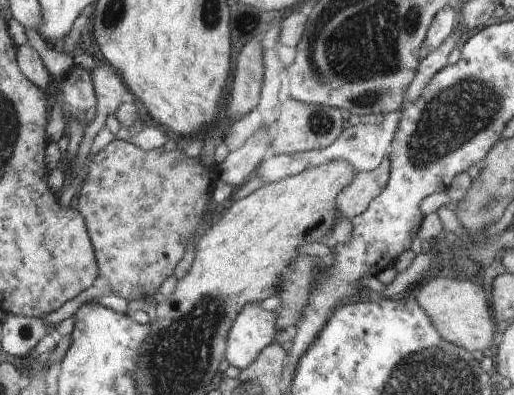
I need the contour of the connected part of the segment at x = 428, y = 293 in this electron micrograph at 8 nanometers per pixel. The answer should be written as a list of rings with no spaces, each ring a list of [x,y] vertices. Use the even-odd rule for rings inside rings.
[[[428,277],[418,288],[415,284],[408,290],[417,305],[428,315],[428,320],[445,341],[463,347],[468,352],[484,351],[493,344],[495,321],[489,311],[485,293],[477,289],[480,280],[439,279]]]

